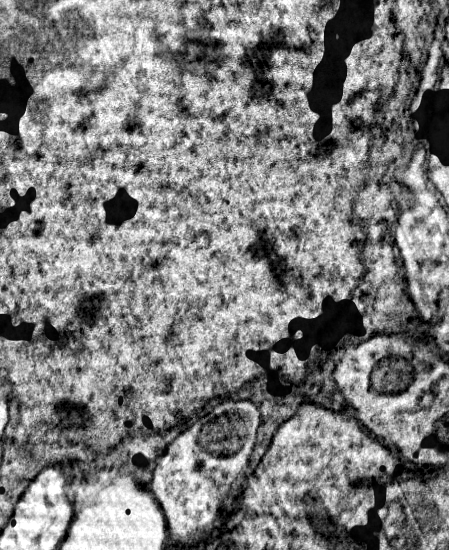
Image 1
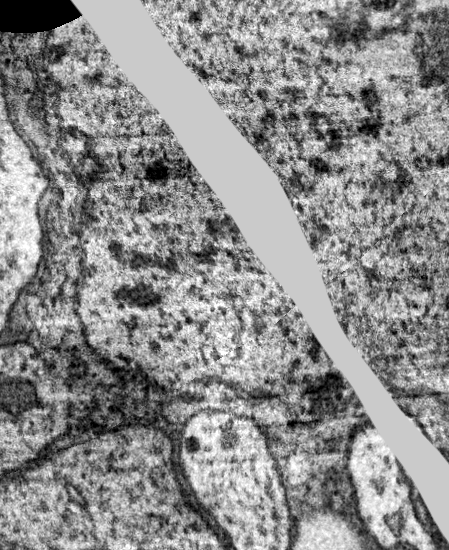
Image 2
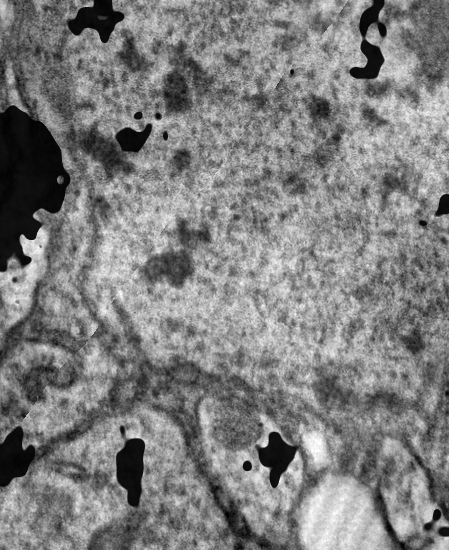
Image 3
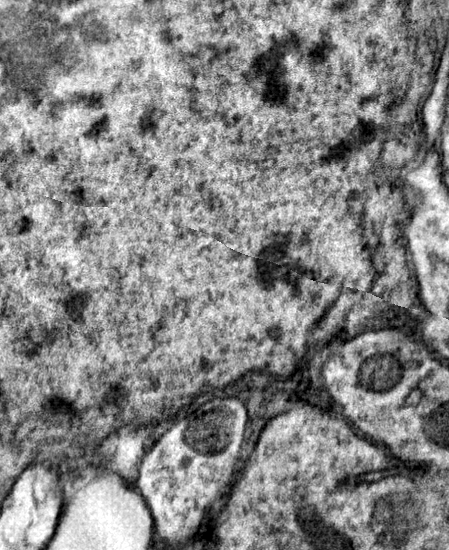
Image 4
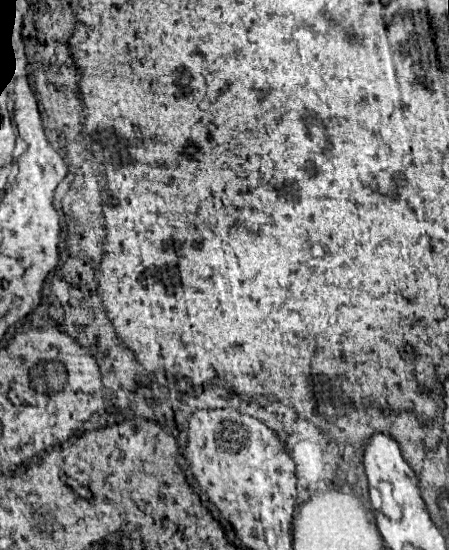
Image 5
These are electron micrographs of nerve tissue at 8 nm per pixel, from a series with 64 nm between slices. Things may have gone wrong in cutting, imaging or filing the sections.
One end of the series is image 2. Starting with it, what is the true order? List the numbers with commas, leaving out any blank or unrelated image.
2, 5, 3, 4, 1

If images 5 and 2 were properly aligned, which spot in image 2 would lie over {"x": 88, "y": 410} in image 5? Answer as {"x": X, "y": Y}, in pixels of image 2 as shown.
{"x": 62, "y": 427}

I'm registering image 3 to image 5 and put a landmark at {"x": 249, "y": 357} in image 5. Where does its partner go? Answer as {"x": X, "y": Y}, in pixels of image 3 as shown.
{"x": 256, "y": 347}

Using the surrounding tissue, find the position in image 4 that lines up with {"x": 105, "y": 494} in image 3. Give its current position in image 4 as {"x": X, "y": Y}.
{"x": 337, "y": 501}

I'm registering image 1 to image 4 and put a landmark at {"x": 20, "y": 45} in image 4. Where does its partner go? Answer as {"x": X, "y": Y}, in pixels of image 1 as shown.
{"x": 7, "y": 42}

